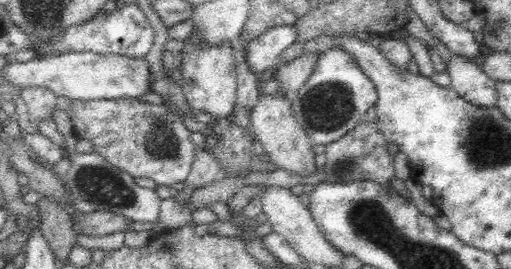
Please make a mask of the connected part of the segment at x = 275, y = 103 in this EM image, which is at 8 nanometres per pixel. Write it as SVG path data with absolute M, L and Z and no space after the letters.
M260 95L258 100L258 104L250 113L250 127L254 139L262 143L263 151L268 153L271 161L280 169L285 169L289 173L297 173L300 177L317 172L318 167L314 162L314 145L294 118L290 98L279 95Z

